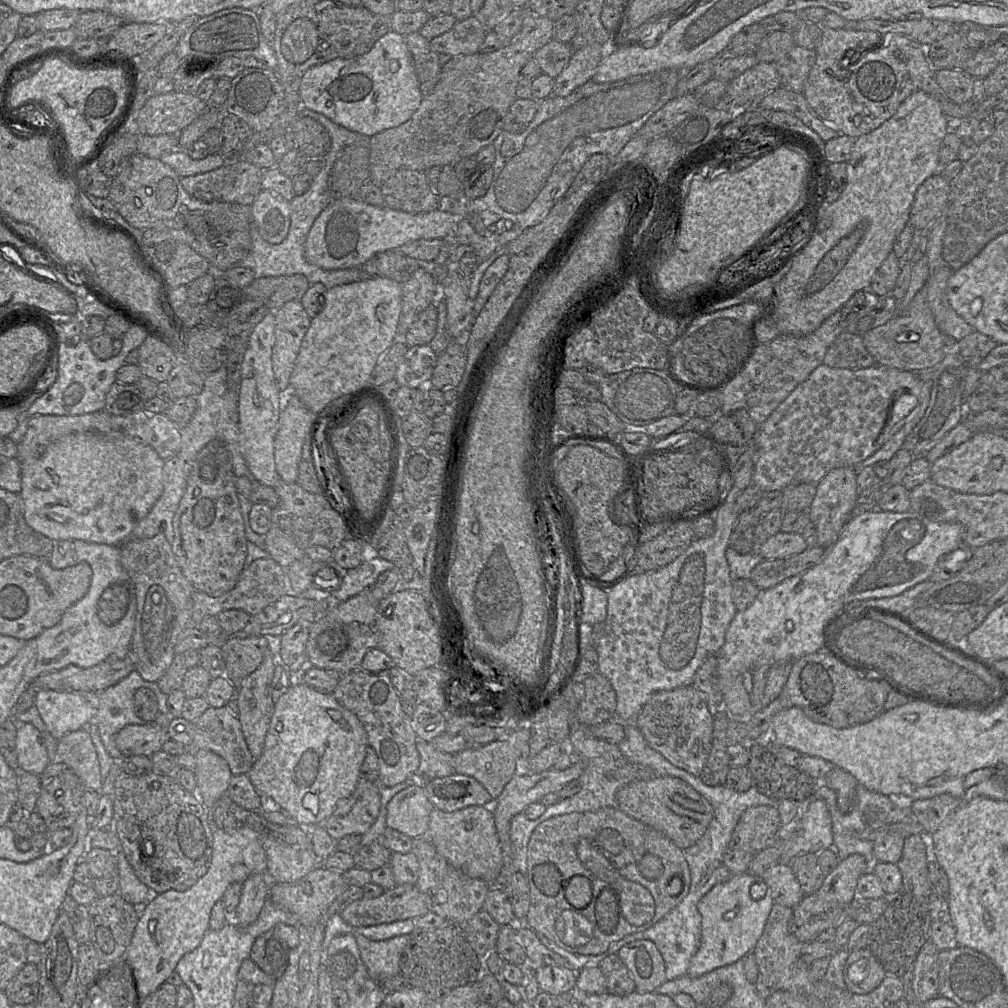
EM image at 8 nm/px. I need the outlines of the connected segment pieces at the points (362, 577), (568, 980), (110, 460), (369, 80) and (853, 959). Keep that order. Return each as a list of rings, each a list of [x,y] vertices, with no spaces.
[[[381,557],[365,558],[357,567],[347,570],[339,589],[331,596],[340,602],[371,588],[379,575],[392,569],[395,564]]]
[[[534,966],[540,990],[552,996],[571,993],[576,988],[576,972],[570,967]]]
[[[80,432],[61,437],[50,443],[37,460],[21,462],[21,491],[24,518],[29,527],[53,542],[81,540],[90,543],[119,546],[132,533],[136,524],[152,509],[164,490],[164,460],[148,444],[133,439],[123,432]]]
[[[391,30],[382,36],[369,52],[361,56],[337,58],[310,67],[301,80],[300,98],[302,107],[319,112],[362,136],[372,137],[408,121],[420,107],[423,95],[405,36]]]
[[[868,948],[850,952],[844,966],[844,981],[848,991],[868,994],[881,984],[885,976],[884,968]]]

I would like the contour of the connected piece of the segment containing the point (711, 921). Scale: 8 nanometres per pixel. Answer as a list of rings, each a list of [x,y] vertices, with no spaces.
[[[749,872],[734,874],[728,881],[713,886],[700,899],[697,908],[701,915],[701,941],[690,961],[688,976],[700,977],[717,968],[733,964],[753,951],[774,905],[769,887],[762,899],[752,899],[750,888],[761,880],[760,876]]]

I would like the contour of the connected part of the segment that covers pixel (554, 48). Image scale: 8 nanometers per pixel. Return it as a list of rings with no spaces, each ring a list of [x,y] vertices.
[[[551,39],[532,56],[540,66],[542,73],[555,79],[568,64],[573,50],[570,43]]]

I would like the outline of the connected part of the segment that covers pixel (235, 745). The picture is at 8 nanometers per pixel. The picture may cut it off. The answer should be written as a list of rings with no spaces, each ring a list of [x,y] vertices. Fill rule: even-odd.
[[[235,696],[220,708],[208,707],[204,713],[192,722],[194,726],[193,747],[208,749],[225,759],[233,775],[247,774],[254,759],[245,741]]]

